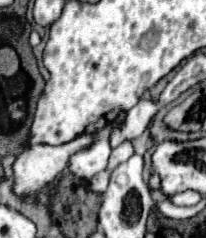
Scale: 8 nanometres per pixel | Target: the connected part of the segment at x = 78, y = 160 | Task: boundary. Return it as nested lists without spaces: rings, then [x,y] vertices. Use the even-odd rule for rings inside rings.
[[[110,126],[98,130],[98,132],[96,132],[96,142],[94,142],[90,148],[80,150],[80,152],[76,152],[76,154],[70,158],[70,168],[68,168],[68,170],[70,170],[76,178],[90,180],[92,176],[96,176],[98,172],[102,172],[102,170],[108,166],[108,158],[110,158],[108,132],[110,132]]]

